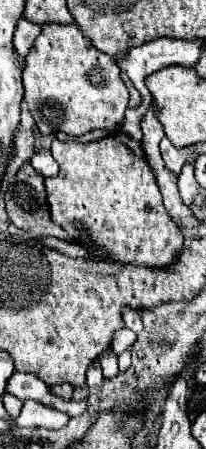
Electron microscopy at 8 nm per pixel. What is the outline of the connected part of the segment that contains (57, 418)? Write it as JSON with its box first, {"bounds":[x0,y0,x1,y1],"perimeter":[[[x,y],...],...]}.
{"bounds":[16,400,70,428],"perimeter":[[[26,400],[20,416],[16,418],[16,426],[44,426],[44,428],[60,428],[70,420],[70,416],[50,410],[42,404],[36,404],[34,400]]]}

